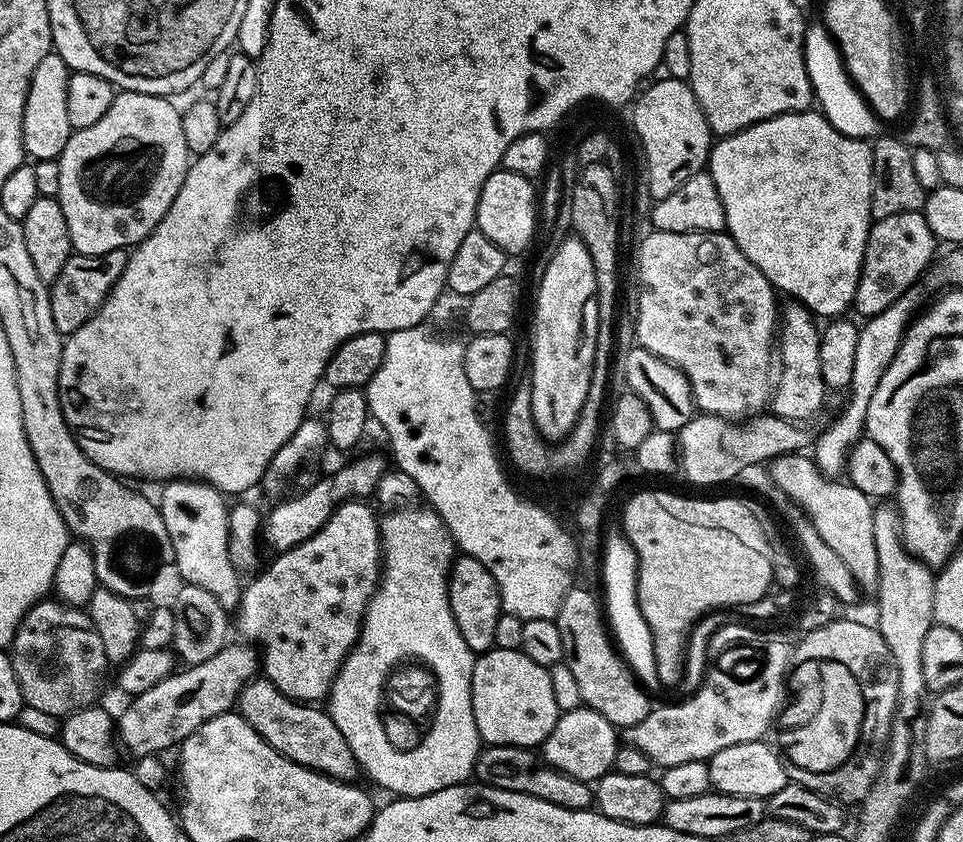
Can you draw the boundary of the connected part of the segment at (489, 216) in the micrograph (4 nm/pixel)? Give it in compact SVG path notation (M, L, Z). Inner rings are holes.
M503 170L492 172L482 186L475 227L505 254L524 252L532 244L532 235L536 232L536 187L533 181Z

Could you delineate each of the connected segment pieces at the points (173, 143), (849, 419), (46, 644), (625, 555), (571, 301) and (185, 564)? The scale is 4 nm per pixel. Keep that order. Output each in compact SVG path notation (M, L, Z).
M117 91L112 110L112 144L104 140L100 144L100 124L86 126L73 131L72 137L60 155L59 195L62 213L65 214L66 226L69 227L69 238L73 249L82 256L96 256L96 248L104 248L103 256L110 250L119 248L128 250L141 244L152 233L154 226L170 210L178 190L188 173L190 153L186 138L182 135L182 112L172 105L171 99L163 96L151 96L141 92Z
M913 286L886 310L867 317L859 325L858 346L855 347L855 359L853 377L847 386L848 401L844 409L837 414L832 425L821 436L814 440L814 459L816 467L829 478L840 478L845 475L848 467L848 454L854 445L865 435L864 423L866 422L866 410L870 410L870 398L874 390L878 390L878 382L882 382L882 374L886 374L886 366L898 352L898 346L902 342L905 330L912 323L914 317L921 311L925 303L924 296L919 292L919 287Z
M45 598L33 604L22 618L16 637L12 639L10 655L25 705L57 718L93 707L99 701L96 699L99 698L100 687L104 684L104 671L110 668L106 650L102 650L102 638L98 638L98 630L94 630L94 622L87 611L75 604L65 604L59 598Z
M619 526L605 527L603 536L600 577L604 584L604 612L613 639L621 655L629 664L641 685L654 692L661 687L658 678L657 660L653 652L653 635L650 634L646 620L642 618L641 608L637 602L637 556L632 544L625 538Z
M564 238L560 245L553 250L552 256L547 257L548 265L546 270L539 273L540 289L536 292L536 329L532 332L532 377L530 383L532 386L532 413L534 414L534 422L536 428L540 431L540 435L549 442L559 442L567 436L568 432L574 426L574 422L578 418L578 414L582 410L582 406L586 402L586 394L590 390L590 378L592 377L592 367L595 362L596 339L599 336L599 326L602 323L600 317L600 300L596 295L600 292L600 284L598 281L598 273L594 270L594 265L590 258L590 251L587 246L579 238Z
M181 478L170 480L163 485L158 499L162 522L166 522L166 534L172 539L171 559L176 560L180 580L186 584L202 586L209 594L218 598L218 603L229 614L235 613L240 606L242 576L236 572L230 560L228 549L229 505L224 505L225 493L213 484L202 480Z

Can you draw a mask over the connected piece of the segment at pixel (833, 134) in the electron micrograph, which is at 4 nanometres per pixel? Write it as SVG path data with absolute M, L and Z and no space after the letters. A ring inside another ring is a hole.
M816 110L806 112L787 112L757 124L751 124L733 136L717 139L708 153L706 170L714 178L714 186L718 186L718 198L722 198L722 206L726 214L726 231L734 238L734 242L762 270L765 278L772 283L777 293L784 292L793 301L799 302L817 317L840 318L853 307L856 287L859 284L860 272L863 270L864 251L872 220L872 144L867 139L850 137L840 133L827 118Z

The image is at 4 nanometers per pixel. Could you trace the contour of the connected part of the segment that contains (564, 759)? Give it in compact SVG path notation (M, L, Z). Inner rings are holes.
M581 706L569 712L561 712L554 730L550 730L542 745L542 760L550 767L565 772L570 778L595 782L613 771L614 758L621 743L622 736L615 724L602 718L598 710Z

